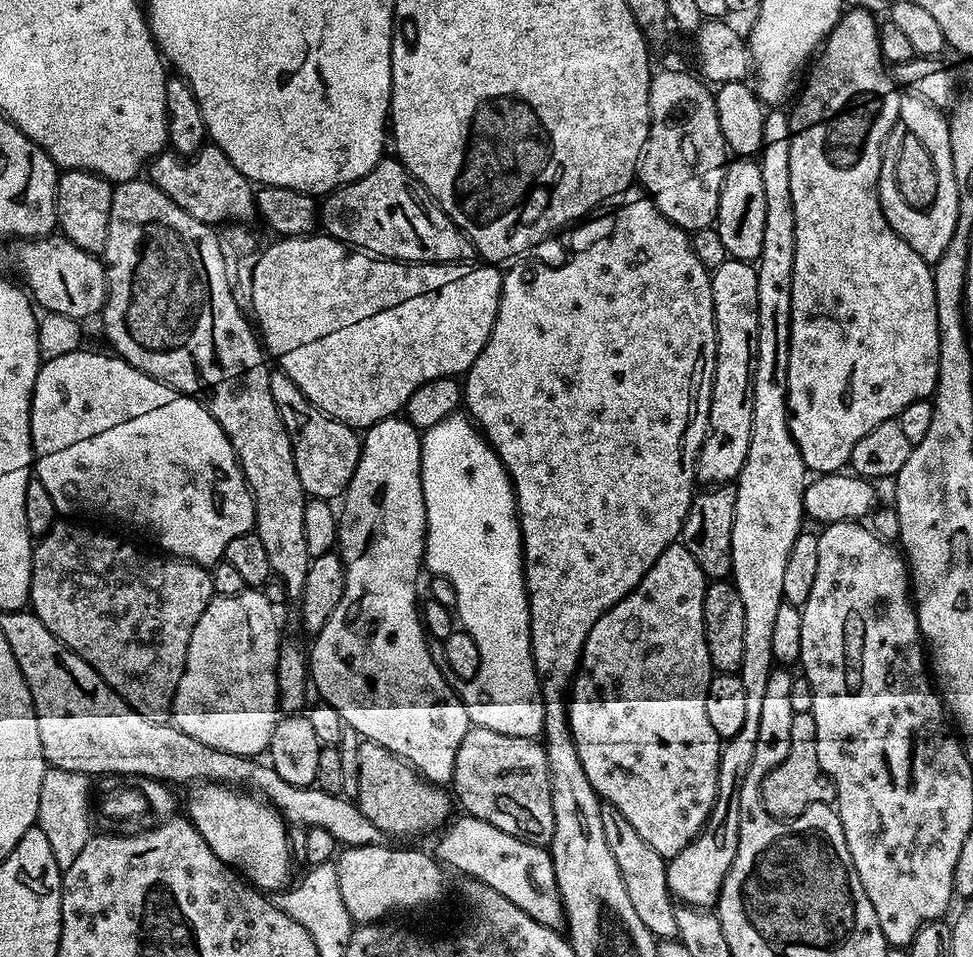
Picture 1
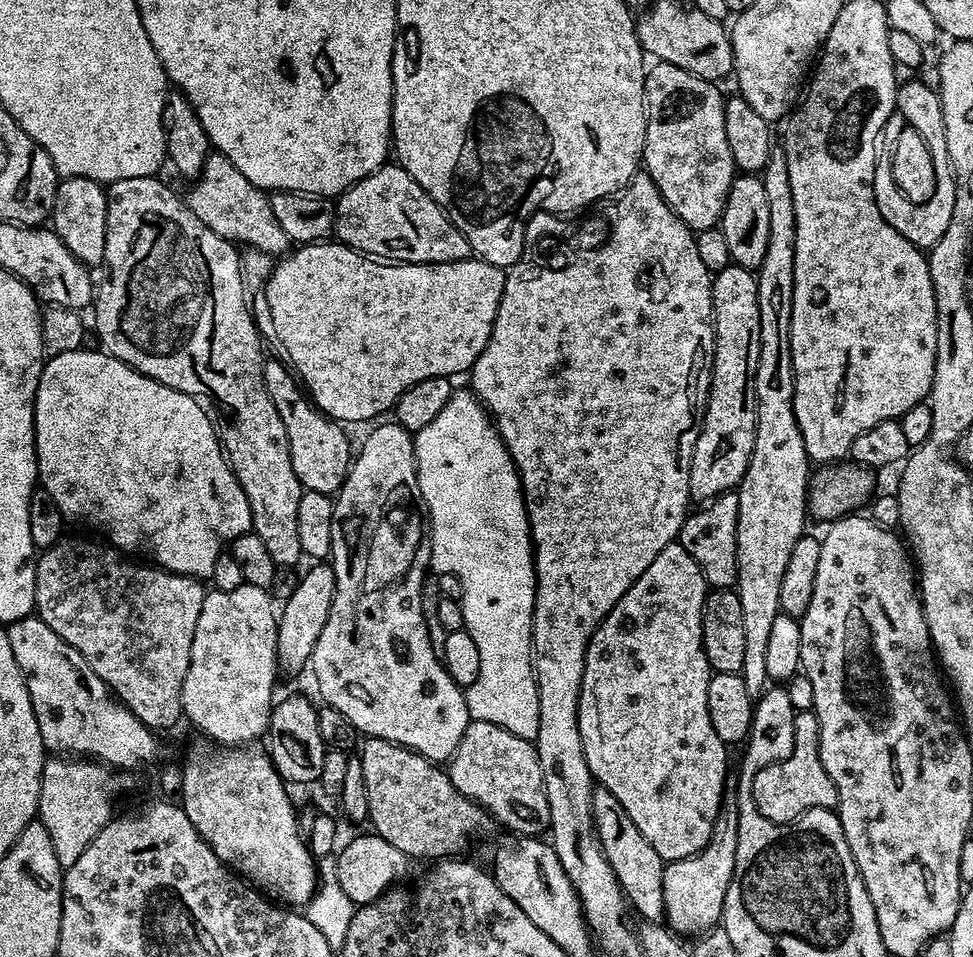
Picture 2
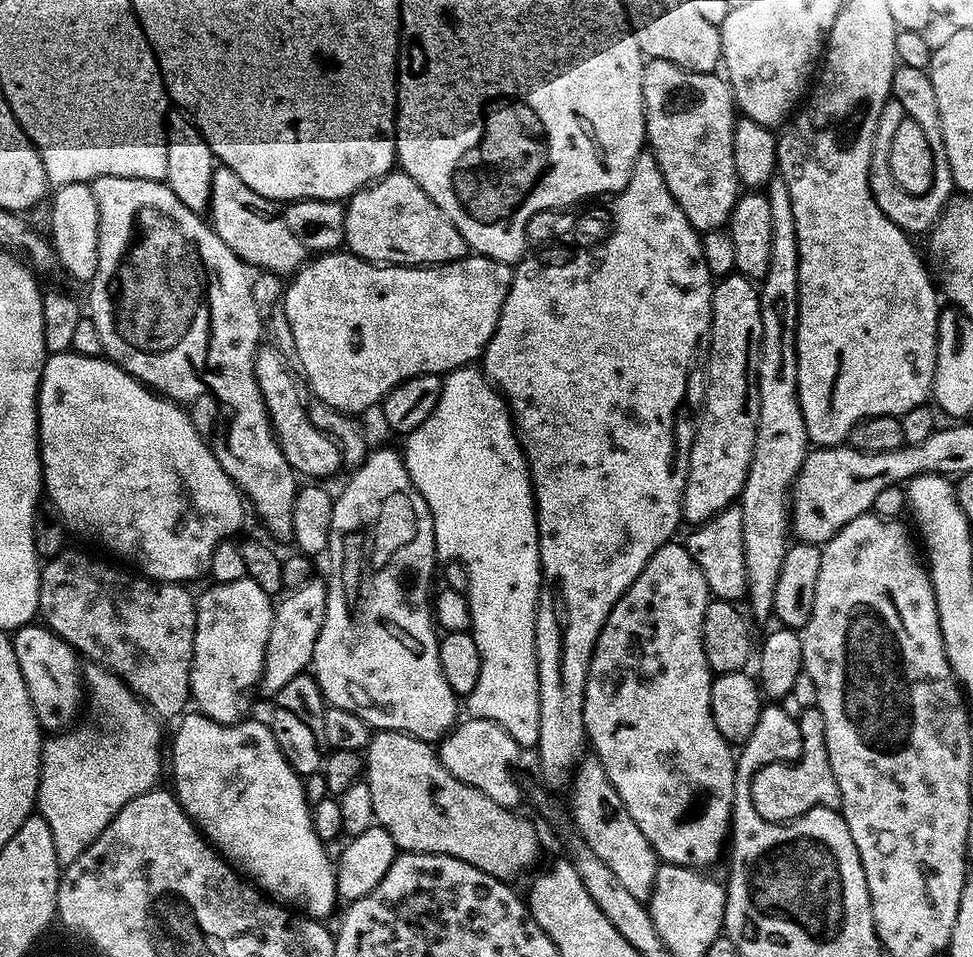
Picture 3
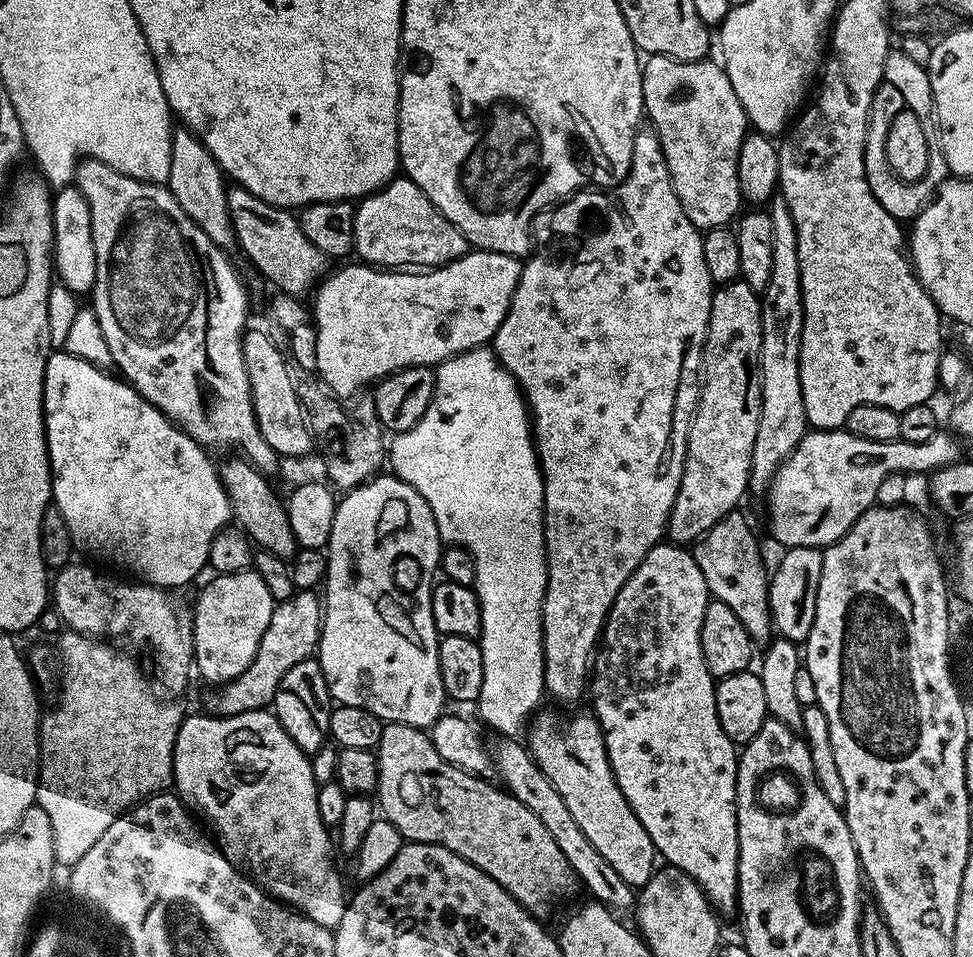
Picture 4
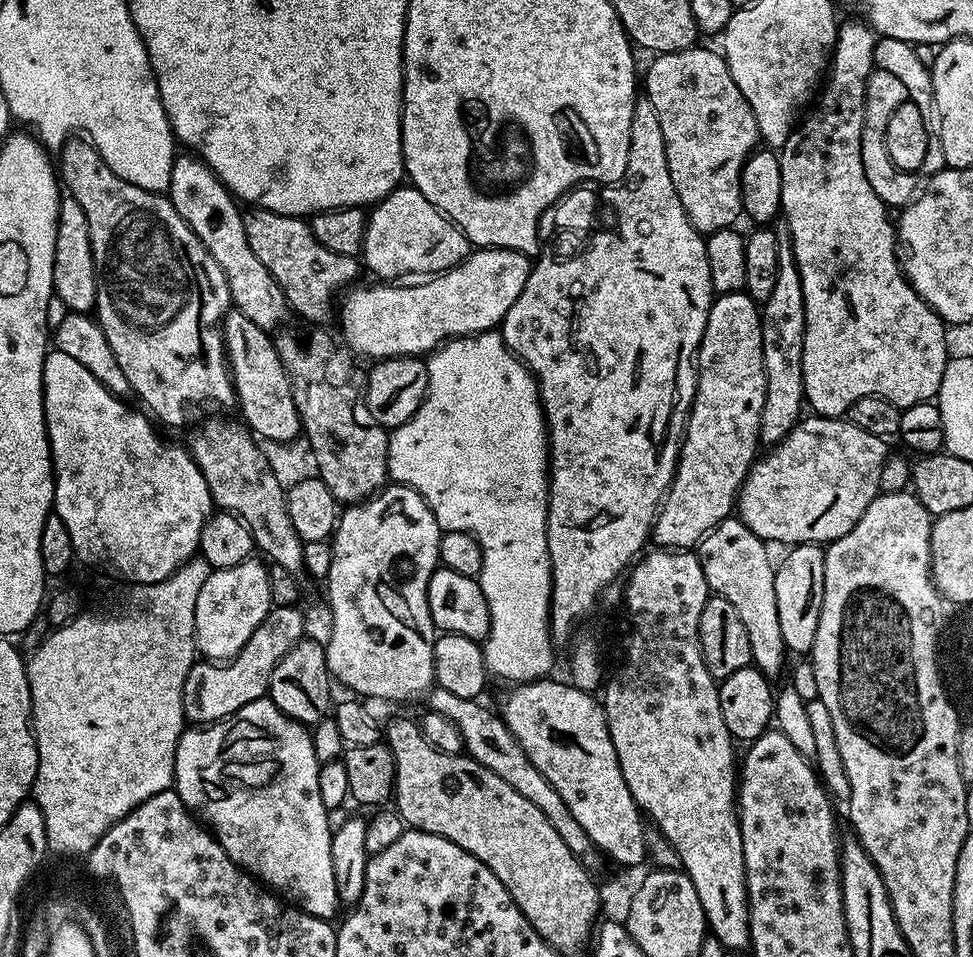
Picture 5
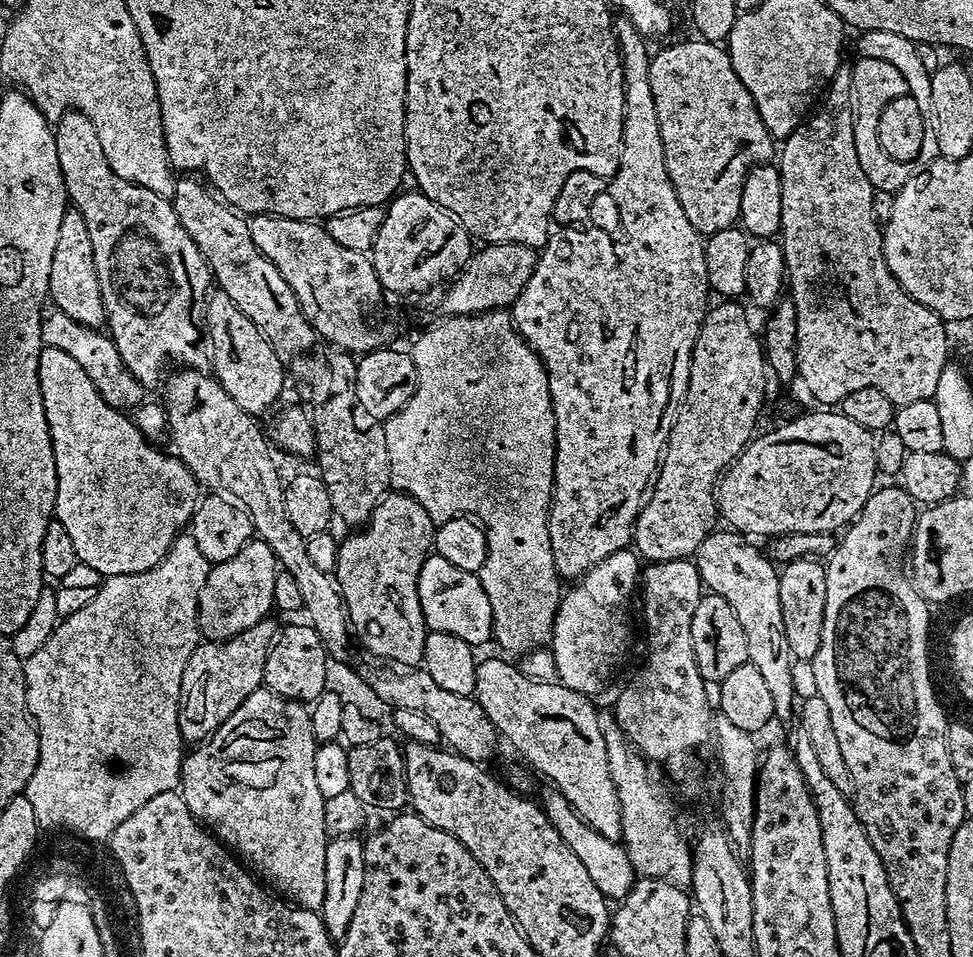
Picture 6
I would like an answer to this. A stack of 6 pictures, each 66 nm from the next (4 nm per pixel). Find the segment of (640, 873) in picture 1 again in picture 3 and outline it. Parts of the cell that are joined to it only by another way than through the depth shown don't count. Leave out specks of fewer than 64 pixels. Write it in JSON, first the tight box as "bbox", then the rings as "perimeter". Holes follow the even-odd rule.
{"bbox":[570,754,658,901],"perimeter":[[[588,754],[579,761],[578,767],[570,781],[570,793],[572,792],[572,812],[570,808],[570,820],[576,823],[575,831],[583,838],[590,850],[614,870],[614,878],[634,898],[647,901],[652,895],[654,878],[658,867],[656,851],[646,842],[646,834],[638,830],[634,818],[622,806],[622,798],[618,798],[618,790],[606,778],[602,770],[602,762],[595,755]]]}

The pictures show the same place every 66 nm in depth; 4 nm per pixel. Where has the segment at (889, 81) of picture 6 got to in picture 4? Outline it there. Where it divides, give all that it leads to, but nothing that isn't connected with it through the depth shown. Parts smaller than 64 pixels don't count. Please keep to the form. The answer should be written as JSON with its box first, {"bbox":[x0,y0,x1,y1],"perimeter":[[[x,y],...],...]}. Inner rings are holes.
{"bbox":[864,84,934,222],"perimeter":[[[880,84],[870,106],[870,122],[864,147],[864,173],[866,182],[870,186],[870,194],[874,194],[878,206],[882,206],[882,210],[886,210],[886,214],[890,214],[896,220],[911,222],[915,220],[920,210],[928,205],[934,193],[926,187],[924,179],[903,180],[898,178],[898,174],[890,170],[890,162],[886,162],[886,134],[890,134],[890,126],[893,125],[894,118],[905,111],[901,92],[889,84]]]}

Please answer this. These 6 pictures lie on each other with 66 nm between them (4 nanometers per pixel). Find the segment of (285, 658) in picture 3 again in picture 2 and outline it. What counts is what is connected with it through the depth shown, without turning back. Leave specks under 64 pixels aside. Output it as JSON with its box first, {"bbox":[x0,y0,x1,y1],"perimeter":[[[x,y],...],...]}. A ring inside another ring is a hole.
{"bbox":[276,562,336,673],"perimeter":[[[316,562],[308,573],[300,576],[298,586],[290,598],[283,601],[282,611],[276,626],[276,662],[281,673],[300,672],[309,667],[314,646],[318,642],[318,634],[322,634],[322,626],[326,626],[326,618],[330,618],[330,606],[336,593],[336,579],[331,563]]]}

